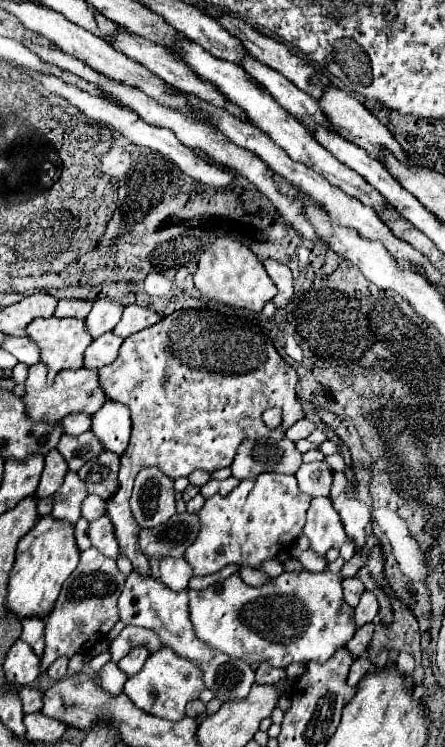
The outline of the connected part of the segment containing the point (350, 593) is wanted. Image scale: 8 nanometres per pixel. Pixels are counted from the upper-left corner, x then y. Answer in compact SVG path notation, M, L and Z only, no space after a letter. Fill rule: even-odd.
M352 577L352 579L344 579L344 601L350 605L350 607L356 607L358 601L360 601L360 595L364 593L364 585L358 577Z

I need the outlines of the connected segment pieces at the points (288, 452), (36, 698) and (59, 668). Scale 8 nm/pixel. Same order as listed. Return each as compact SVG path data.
M260 439L244 441L238 447L232 463L232 475L236 479L256 479L260 473L290 473L294 475L302 465L302 453L290 439Z
M20 687L18 697L22 701L22 713L36 713L42 707L42 691L38 687Z
M60 657L60 659L56 659L56 661L48 667L48 675L50 675L54 681L66 677L66 671L68 671L68 657Z

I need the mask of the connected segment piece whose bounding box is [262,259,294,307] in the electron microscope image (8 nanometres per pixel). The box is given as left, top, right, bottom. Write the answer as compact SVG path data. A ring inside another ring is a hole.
M264 259L262 261L270 279L274 281L274 285L278 287L278 293L276 297L272 299L276 303L276 307L286 307L290 297L292 297L292 273L288 267L284 267L284 263L278 263L278 261L272 261L272 259Z

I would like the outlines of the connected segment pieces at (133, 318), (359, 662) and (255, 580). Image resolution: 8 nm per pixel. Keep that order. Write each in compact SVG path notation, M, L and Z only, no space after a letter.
M128 305L128 307L124 309L124 313L122 313L120 323L114 327L114 333L126 339L126 337L130 337L132 333L138 333L138 331L142 331L142 329L158 323L160 319L162 319L162 317L160 317L156 311L148 309L148 307Z
M358 657L358 659L352 663L352 667L350 667L348 685L356 687L356 685L358 685L358 681L360 681L366 673L370 673L372 669L374 669L374 665L370 663L370 659L368 659L368 657Z
M242 567L240 569L240 577L248 583L248 585L262 585L262 583L268 583L270 577L260 571L260 569L250 569L250 567Z

